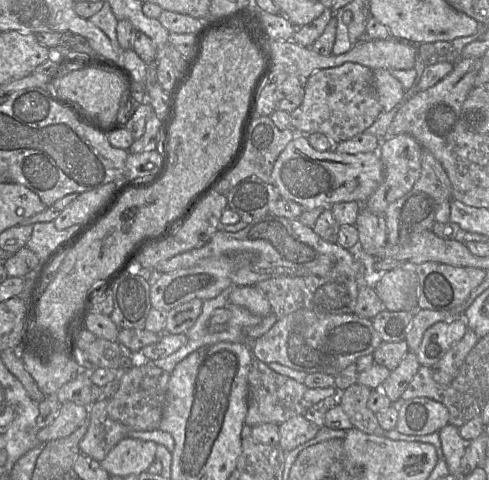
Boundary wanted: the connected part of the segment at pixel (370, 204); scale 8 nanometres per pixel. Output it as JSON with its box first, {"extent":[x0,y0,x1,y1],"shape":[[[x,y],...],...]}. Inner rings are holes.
{"extent":[364,134,423,216],"shape":[[[400,134],[388,139],[380,139],[377,151],[384,167],[384,179],[371,197],[364,203],[372,213],[384,216],[389,205],[407,194],[418,180],[421,173],[423,147],[409,134]],[[381,140],[383,140],[381,142]]]}

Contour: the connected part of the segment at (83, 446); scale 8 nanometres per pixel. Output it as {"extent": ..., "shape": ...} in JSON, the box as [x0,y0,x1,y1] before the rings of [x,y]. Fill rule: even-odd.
{"extent":[79,397,130,462],"shape":[[[102,397],[89,406],[89,427],[79,443],[80,453],[98,462],[101,462],[119,441],[127,437],[130,431],[126,426],[109,417],[108,400],[108,398]]]}

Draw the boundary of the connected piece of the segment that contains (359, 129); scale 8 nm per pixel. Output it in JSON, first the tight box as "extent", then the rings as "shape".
{"extent":[290,63,383,145],"shape":[[[358,63],[317,70],[304,79],[303,90],[303,102],[290,113],[291,127],[304,135],[321,133],[336,145],[365,132],[383,113],[373,70]]]}

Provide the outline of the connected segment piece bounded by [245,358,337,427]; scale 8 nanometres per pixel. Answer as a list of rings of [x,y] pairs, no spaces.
[[[253,358],[248,374],[248,410],[245,424],[253,427],[262,423],[281,423],[305,412],[319,401],[335,396],[335,387],[309,388],[292,378],[276,373],[268,365],[257,358]]]

